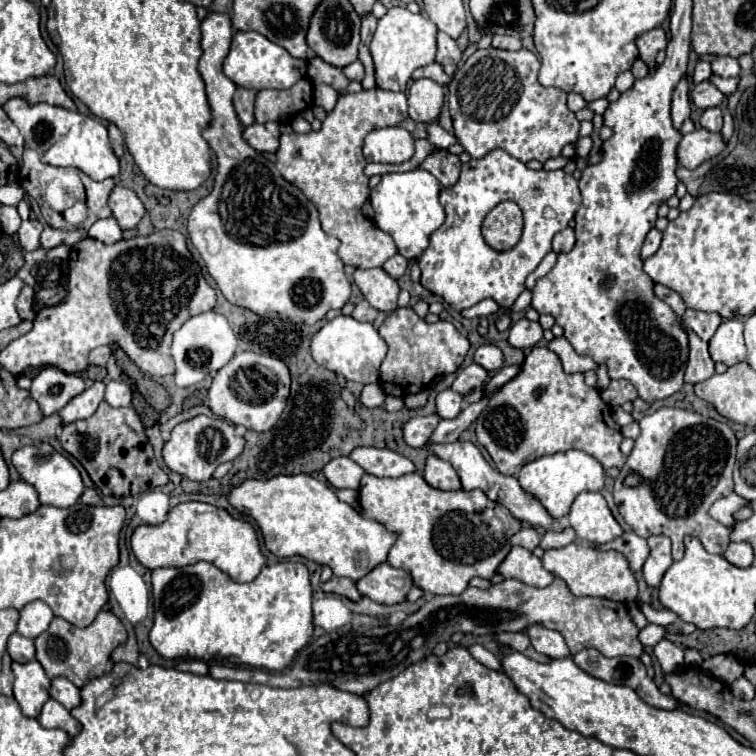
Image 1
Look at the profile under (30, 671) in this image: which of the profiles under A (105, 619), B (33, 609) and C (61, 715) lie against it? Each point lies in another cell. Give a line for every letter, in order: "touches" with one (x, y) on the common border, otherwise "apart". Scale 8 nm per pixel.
A: touches (43, 668)
B: apart
C: touches (42, 707)

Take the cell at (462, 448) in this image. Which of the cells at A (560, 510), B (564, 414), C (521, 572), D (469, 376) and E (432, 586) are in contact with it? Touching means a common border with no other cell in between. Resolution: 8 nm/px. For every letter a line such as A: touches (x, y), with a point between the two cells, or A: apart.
A: touches (536, 500)
B: touches (499, 470)
C: apart
D: apart
E: touches (483, 493)

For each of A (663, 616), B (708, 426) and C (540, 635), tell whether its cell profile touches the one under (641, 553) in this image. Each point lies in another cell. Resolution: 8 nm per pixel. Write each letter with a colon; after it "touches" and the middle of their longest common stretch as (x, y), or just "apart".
A: apart
B: touches (639, 535)
C: apart

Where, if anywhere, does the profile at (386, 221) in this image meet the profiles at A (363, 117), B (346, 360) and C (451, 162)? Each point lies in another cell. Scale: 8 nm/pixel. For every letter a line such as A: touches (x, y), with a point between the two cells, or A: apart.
A: touches (386, 233)
B: apart
C: touches (431, 175)

